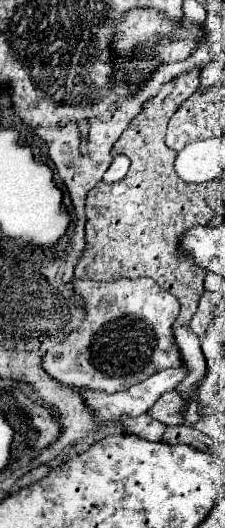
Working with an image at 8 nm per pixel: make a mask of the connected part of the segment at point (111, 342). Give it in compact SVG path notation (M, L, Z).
M120 278L114 282L76 280L72 288L86 300L88 318L62 344L44 356L44 370L60 382L122 392L154 372L180 364L180 350L174 342L172 322L178 314L178 300L150 278Z

